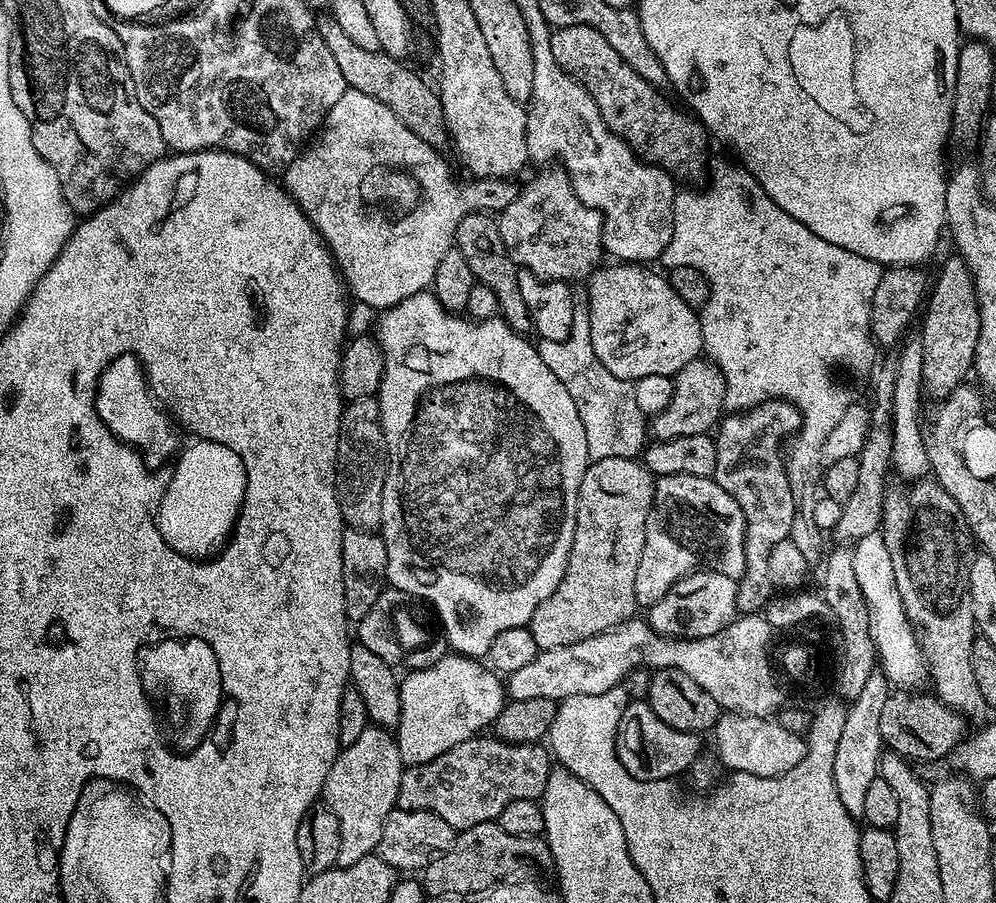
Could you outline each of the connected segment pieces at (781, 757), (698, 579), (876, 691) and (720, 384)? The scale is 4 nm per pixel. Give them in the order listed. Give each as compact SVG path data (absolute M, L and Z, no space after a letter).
M736 712L721 713L712 735L716 740L718 756L729 771L754 774L755 777L781 776L802 762L808 749L804 736L791 734L790 730L781 728L775 721Z
M707 570L694 571L674 582L674 586L670 586L670 590L666 590L666 594L662 594L662 598L658 598L658 602L647 609L646 619L658 634L678 640L697 640L710 634L718 634L718 630L730 626L738 615L736 585L737 581L726 574Z
M875 670L866 678L865 688L852 700L845 709L847 714L845 725L842 726L841 737L834 754L834 784L838 798L853 819L863 817L863 803L867 795L867 787L879 777L880 756L884 751L881 738L881 720L886 698L892 693L884 673Z
M697 358L686 362L674 379L674 398L670 398L670 406L666 406L666 410L651 417L651 435L658 440L669 440L682 438L686 434L711 433L726 412L726 382L722 378L722 370L718 370L718 366L707 358Z

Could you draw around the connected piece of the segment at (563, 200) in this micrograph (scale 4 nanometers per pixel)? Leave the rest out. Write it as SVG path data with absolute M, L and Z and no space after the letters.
M544 166L540 173L525 188L517 191L515 198L498 213L498 223L502 242L506 242L509 258L523 271L532 272L539 280L587 281L605 259L604 220L598 210L586 206L574 194L574 186L568 181L568 175L559 166Z

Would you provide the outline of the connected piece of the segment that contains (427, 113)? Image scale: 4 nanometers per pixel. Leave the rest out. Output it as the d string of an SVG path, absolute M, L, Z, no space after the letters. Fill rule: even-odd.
M324 14L319 17L318 27L320 37L330 46L330 54L334 54L334 60L338 62L338 68L342 70L342 78L346 78L348 87L354 90L362 90L362 94L370 94L370 98L378 98L410 130L418 134L433 148L443 149L443 144L449 143L448 127L444 125L442 114L442 102L440 101L437 89L432 88L416 72L411 72L405 63L386 55L385 52L371 52L362 50L362 46L354 46L350 38L333 22L331 15ZM324 16L324 17L323 17Z

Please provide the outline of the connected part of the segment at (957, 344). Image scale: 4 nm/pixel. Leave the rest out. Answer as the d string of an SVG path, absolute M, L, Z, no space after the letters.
M952 254L952 257L940 268L940 273L936 276L936 285L931 285L926 296L926 303L922 308L922 320L924 324L919 325L922 334L922 380L923 391L930 397L943 398L948 395L962 382L967 381L972 372L972 359L974 350L978 344L978 334L980 333L980 307L978 298L974 290L974 282L966 262L960 259L959 255Z

